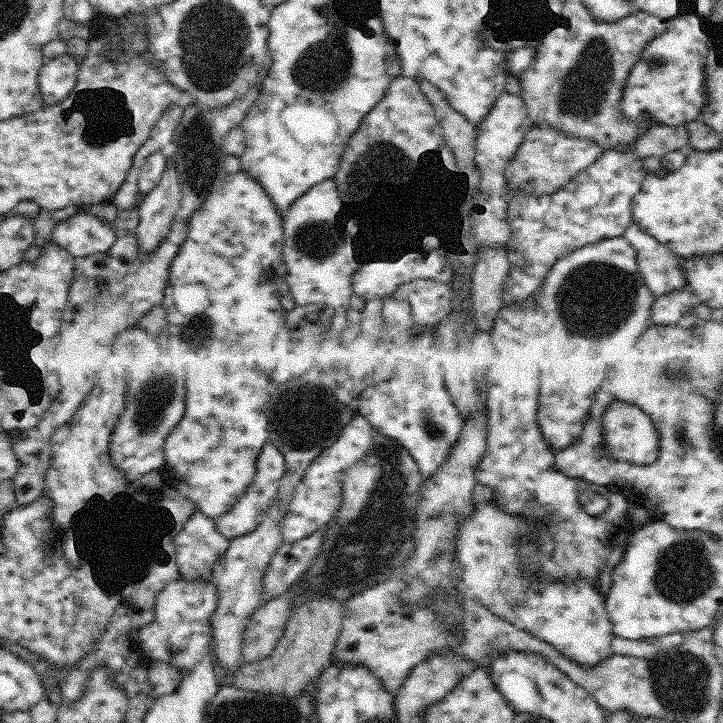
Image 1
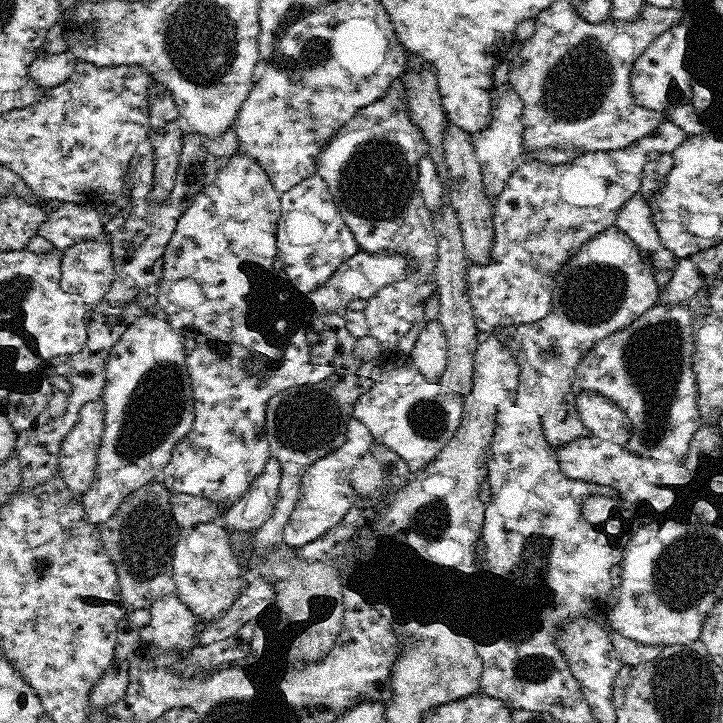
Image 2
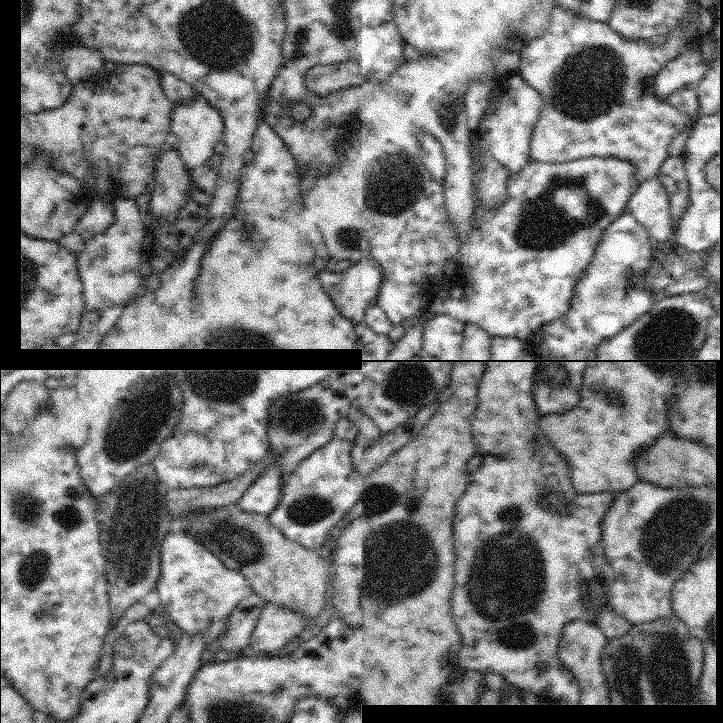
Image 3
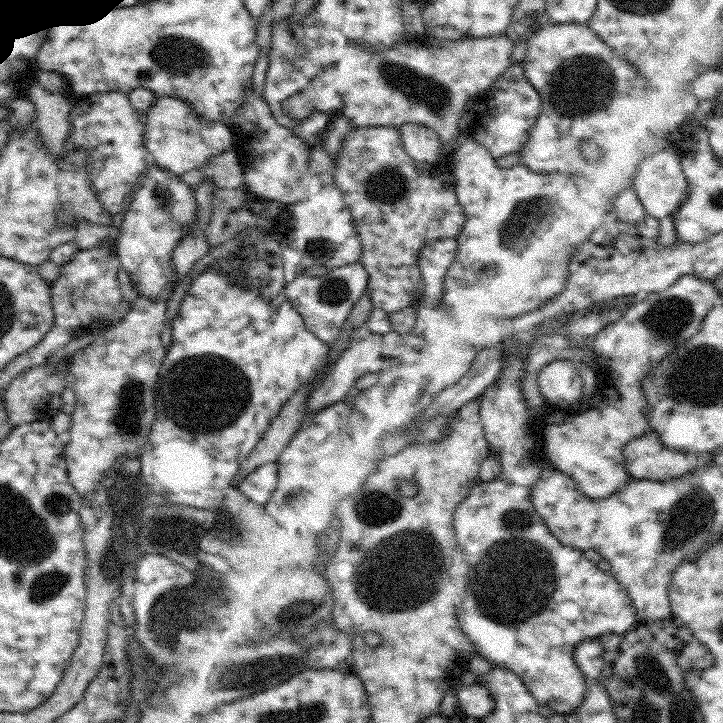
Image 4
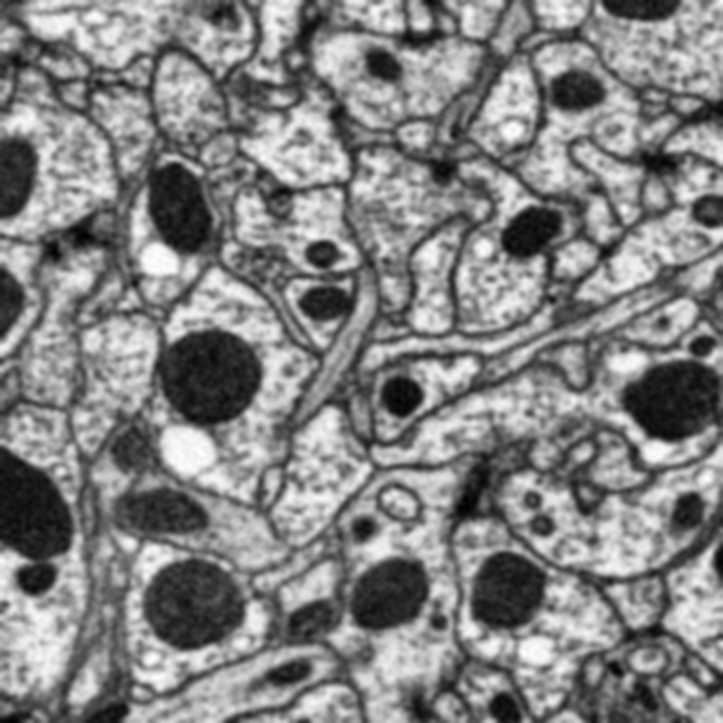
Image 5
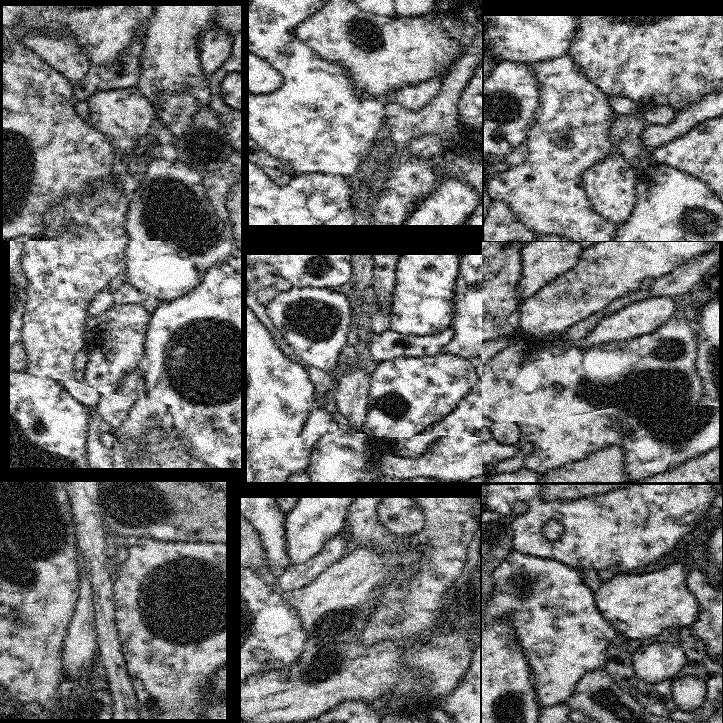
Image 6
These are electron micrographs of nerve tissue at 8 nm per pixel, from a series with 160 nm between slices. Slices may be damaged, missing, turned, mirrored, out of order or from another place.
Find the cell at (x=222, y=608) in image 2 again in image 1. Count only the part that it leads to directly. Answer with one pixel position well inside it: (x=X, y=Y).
(x=199, y=546)

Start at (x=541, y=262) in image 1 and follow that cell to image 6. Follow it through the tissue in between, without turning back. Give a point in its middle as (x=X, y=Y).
(x=482, y=300)

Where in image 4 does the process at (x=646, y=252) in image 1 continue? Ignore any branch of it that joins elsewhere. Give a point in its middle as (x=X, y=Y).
(x=660, y=184)

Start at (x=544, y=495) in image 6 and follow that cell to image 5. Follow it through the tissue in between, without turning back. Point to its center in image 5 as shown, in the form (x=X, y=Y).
(x=614, y=469)

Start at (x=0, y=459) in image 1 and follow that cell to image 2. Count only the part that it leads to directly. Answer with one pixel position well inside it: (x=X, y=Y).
(x=0, y=439)

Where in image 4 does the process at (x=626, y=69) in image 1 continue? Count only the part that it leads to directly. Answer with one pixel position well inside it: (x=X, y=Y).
(x=587, y=94)

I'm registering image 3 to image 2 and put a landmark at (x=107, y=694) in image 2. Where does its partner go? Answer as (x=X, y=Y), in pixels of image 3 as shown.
(x=101, y=692)

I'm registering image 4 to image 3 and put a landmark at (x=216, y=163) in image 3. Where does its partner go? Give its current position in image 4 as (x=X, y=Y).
(x=195, y=189)

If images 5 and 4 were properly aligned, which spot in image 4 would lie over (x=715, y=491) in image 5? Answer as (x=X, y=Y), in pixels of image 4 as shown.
(x=722, y=473)

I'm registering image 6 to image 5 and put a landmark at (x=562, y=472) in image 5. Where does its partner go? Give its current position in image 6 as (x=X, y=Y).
(x=568, y=473)

